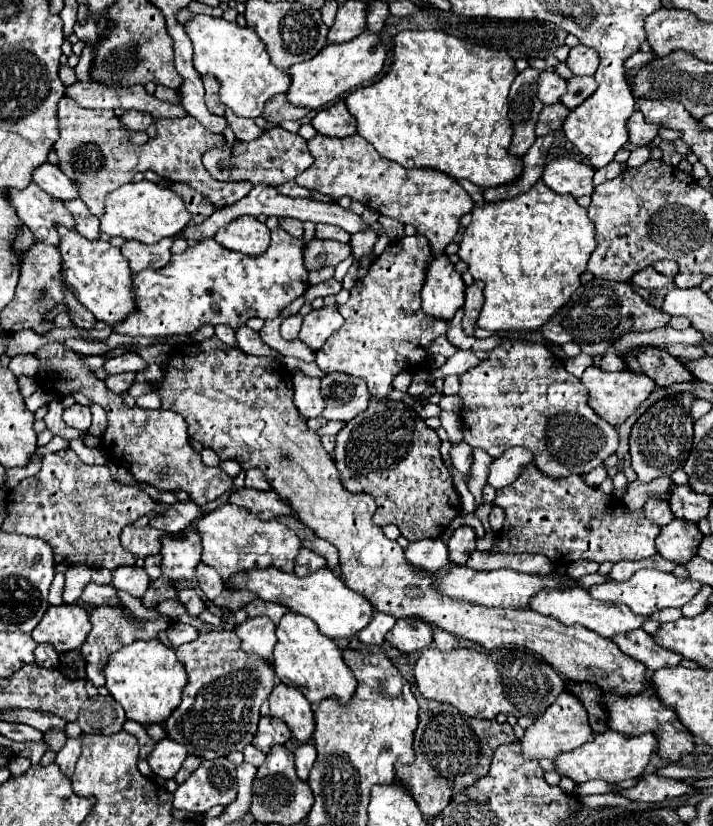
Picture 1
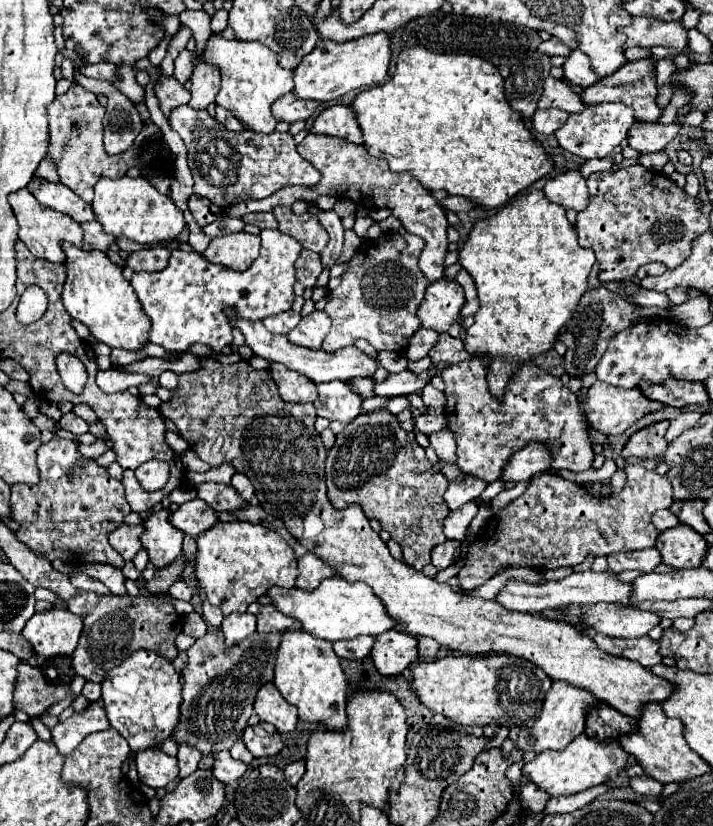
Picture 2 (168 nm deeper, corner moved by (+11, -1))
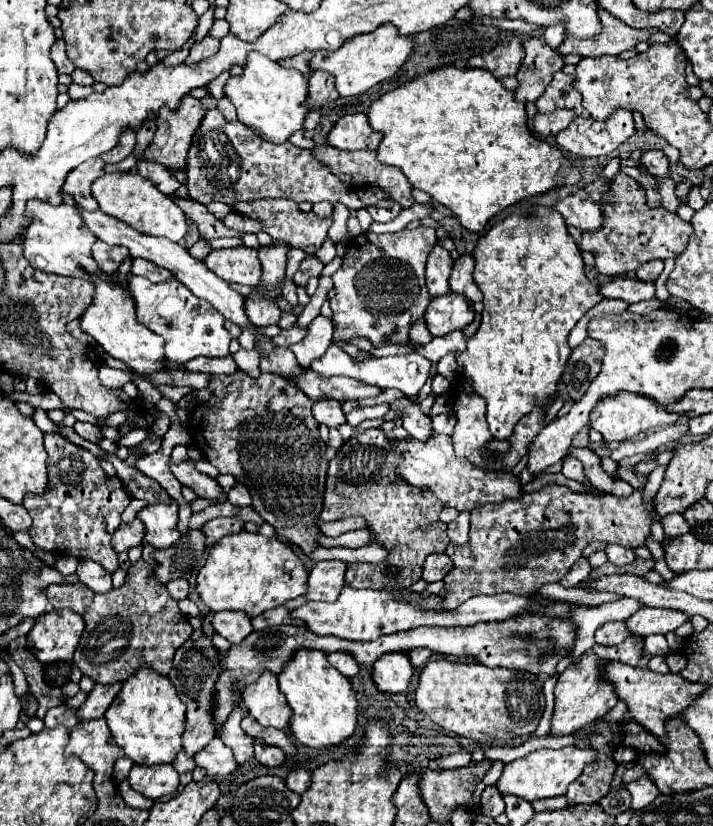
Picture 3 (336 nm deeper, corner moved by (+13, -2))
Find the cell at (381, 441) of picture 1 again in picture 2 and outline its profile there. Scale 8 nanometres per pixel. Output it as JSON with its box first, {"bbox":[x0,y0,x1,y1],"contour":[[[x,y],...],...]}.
{"bbox":[325,410,449,570],"contour":[[[375,410],[349,422],[345,430],[337,434],[337,442],[329,450],[325,478],[333,508],[343,510],[351,504],[359,504],[367,518],[377,518],[383,530],[393,536],[403,548],[403,562],[415,570],[423,570],[423,566],[429,564],[431,548],[445,542],[443,520],[449,508],[443,494],[449,482],[443,474],[433,470],[415,434],[405,432],[391,412]]]}

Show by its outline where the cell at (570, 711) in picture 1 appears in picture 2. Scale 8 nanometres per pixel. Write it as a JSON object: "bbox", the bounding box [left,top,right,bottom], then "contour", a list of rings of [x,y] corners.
{"bbox":[519,682,599,752],"contour":[[[553,682],[551,690],[547,692],[547,700],[543,704],[543,712],[539,720],[529,730],[519,732],[519,748],[521,750],[533,750],[533,752],[543,752],[543,750],[561,750],[565,748],[571,740],[575,740],[583,730],[585,730],[585,718],[589,706],[599,704],[599,700],[577,686],[571,686],[569,682]]]}

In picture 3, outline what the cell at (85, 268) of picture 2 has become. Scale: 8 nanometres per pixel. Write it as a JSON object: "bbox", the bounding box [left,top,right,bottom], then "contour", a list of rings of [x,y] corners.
{"bbox":[79,275,165,375],"contour":[[[91,275],[89,279],[93,281],[95,295],[85,313],[79,317],[81,329],[89,333],[105,349],[105,353],[109,353],[119,361],[125,361],[135,373],[149,375],[153,371],[161,371],[163,369],[161,363],[165,361],[163,337],[153,333],[151,329],[145,329],[145,325],[137,323],[137,313],[129,289],[121,287],[113,277]]]}

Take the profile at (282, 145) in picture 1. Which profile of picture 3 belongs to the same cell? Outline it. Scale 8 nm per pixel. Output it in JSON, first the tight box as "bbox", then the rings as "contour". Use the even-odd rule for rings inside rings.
{"bbox":[187,109,365,209],"contour":[[[207,109],[197,133],[193,135],[191,147],[189,147],[189,157],[187,157],[187,187],[189,195],[193,201],[199,201],[203,205],[209,205],[211,201],[221,201],[227,205],[235,205],[237,201],[253,201],[253,199],[263,199],[263,197],[287,197],[293,199],[295,203],[309,201],[309,203],[319,203],[319,201],[329,201],[331,205],[343,203],[349,209],[365,209],[363,201],[357,197],[353,189],[349,189],[345,183],[341,183],[329,169],[317,161],[309,149],[295,147],[291,143],[279,143],[273,145],[269,141],[261,141],[249,127],[245,127],[239,121],[227,123],[223,115],[217,109]],[[225,133],[225,143],[221,143],[219,135]]]}

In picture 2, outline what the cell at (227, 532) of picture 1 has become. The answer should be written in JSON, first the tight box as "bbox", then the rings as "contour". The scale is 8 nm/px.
{"bbox":[195,522,297,614],"contour":[[[221,522],[211,528],[211,532],[203,532],[203,536],[197,538],[197,560],[195,560],[195,578],[201,584],[201,588],[207,594],[207,600],[213,606],[219,606],[223,614],[231,612],[245,612],[251,602],[257,602],[261,596],[269,592],[271,586],[281,588],[293,588],[297,578],[297,564],[293,548],[273,530],[267,530],[261,524],[249,524],[249,522]]]}

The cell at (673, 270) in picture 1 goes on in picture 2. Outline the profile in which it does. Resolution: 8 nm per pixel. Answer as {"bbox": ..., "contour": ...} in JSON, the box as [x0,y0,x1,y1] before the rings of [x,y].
{"bbox":[637,262,667,280],"contour":[[[651,262],[651,264],[645,264],[645,266],[641,266],[641,268],[637,270],[637,278],[643,280],[645,276],[659,276],[659,274],[663,274],[665,270],[667,270],[665,264],[661,264],[661,262]]]}

